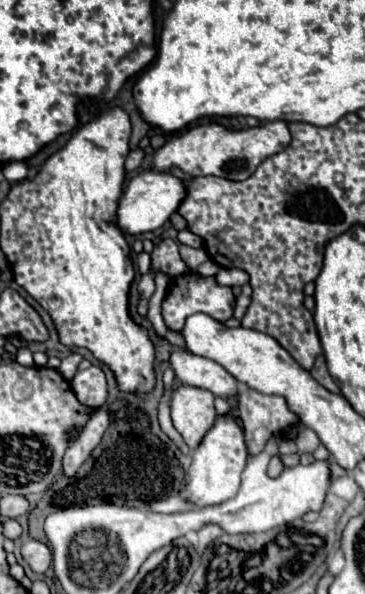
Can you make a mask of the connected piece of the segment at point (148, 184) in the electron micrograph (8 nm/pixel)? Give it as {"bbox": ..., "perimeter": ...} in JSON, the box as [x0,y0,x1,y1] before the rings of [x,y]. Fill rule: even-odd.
{"bbox":[115,170,185,236],"perimeter":[[[155,170],[141,172],[123,190],[115,210],[115,218],[117,218],[115,224],[123,234],[131,234],[131,236],[153,232],[169,220],[169,216],[179,208],[179,202],[183,202],[183,198],[185,198],[185,186],[173,174],[161,174]]]}

